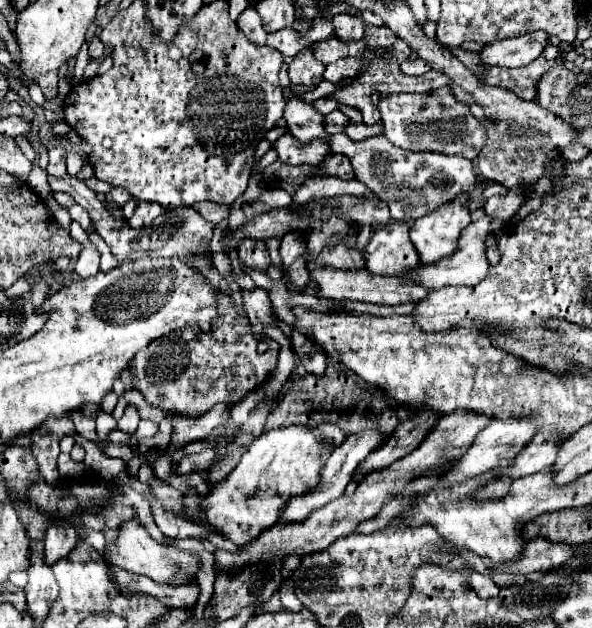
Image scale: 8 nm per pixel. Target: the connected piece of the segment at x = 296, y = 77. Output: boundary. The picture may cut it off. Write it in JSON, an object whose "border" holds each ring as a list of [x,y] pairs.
{"border":[[[313,47],[301,49],[293,63],[289,65],[289,79],[293,85],[303,85],[303,87],[317,87],[323,81],[325,73],[325,63],[317,61],[313,55]]]}

